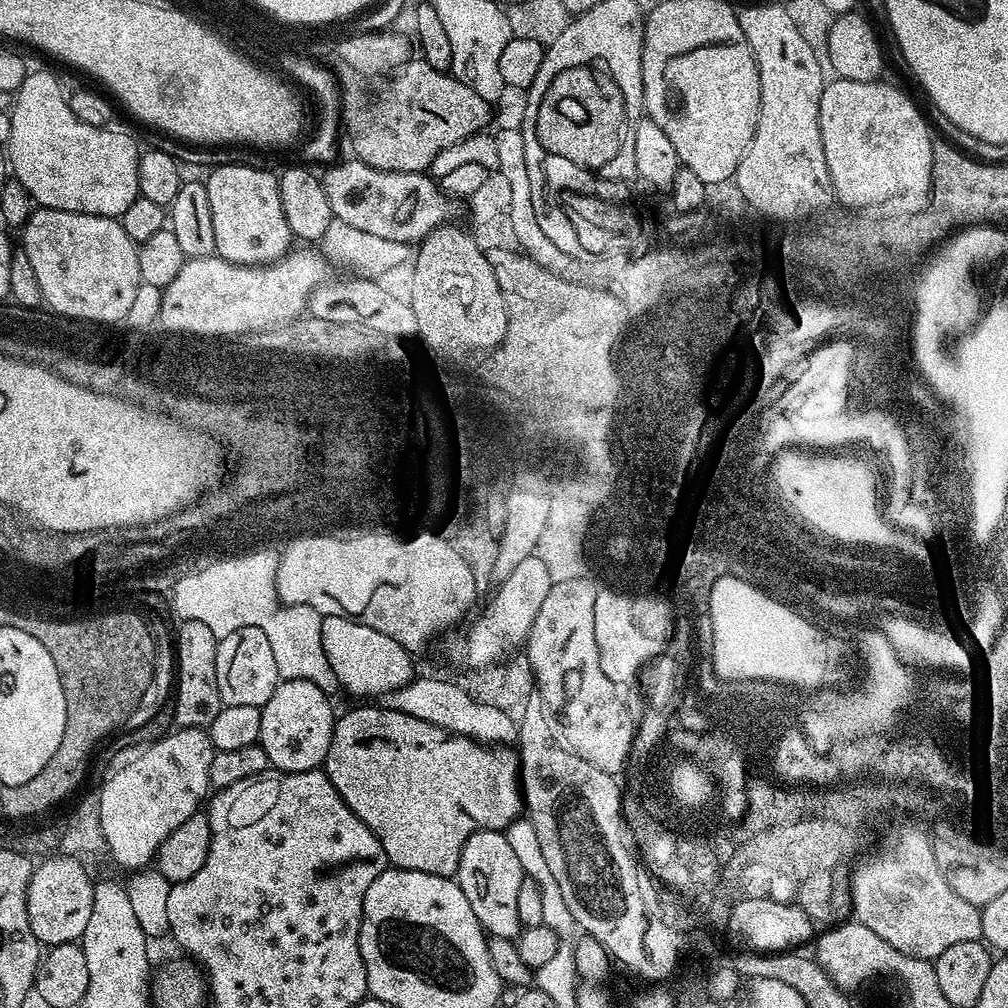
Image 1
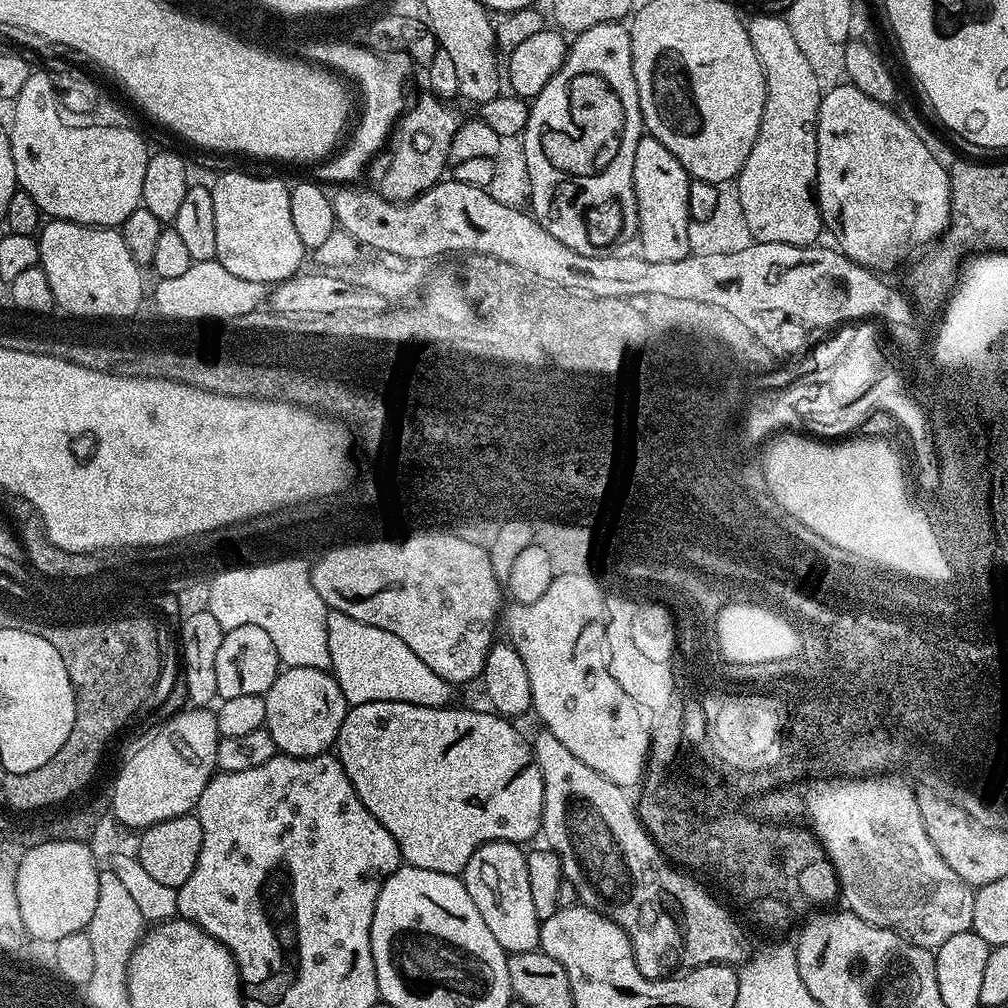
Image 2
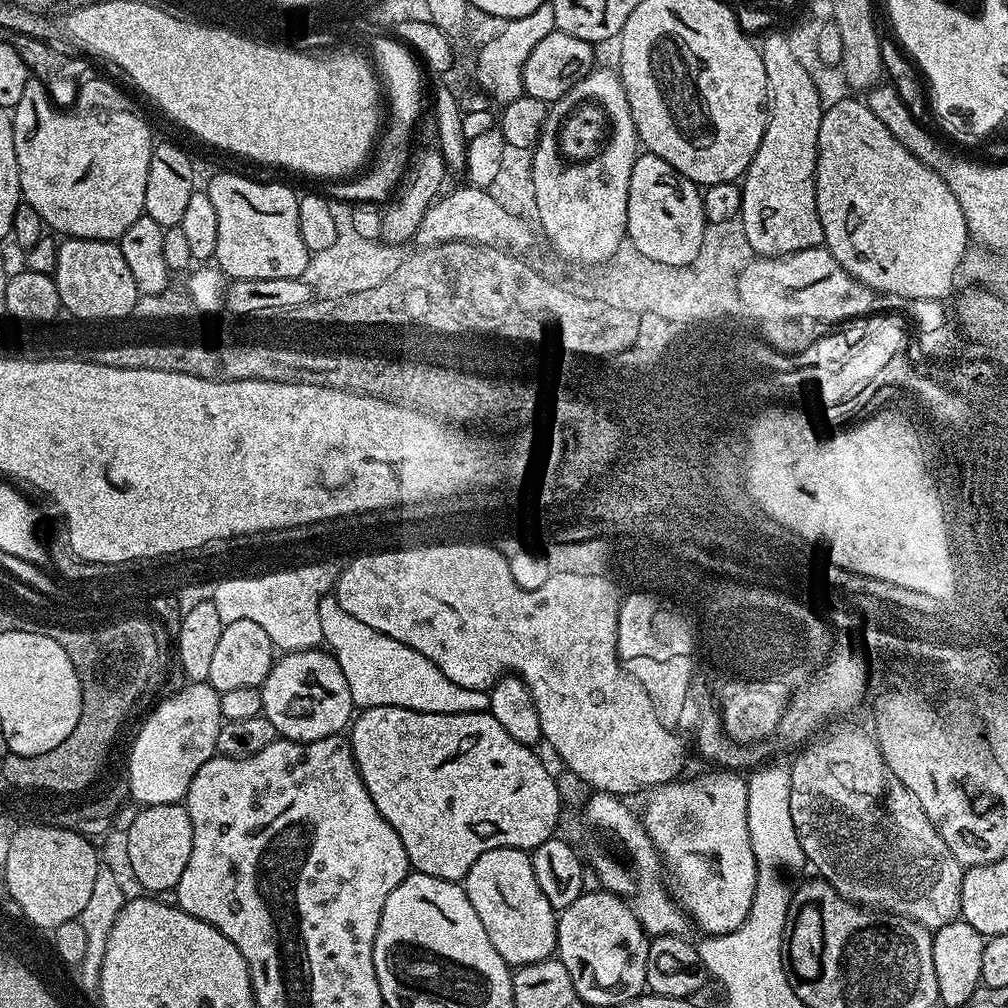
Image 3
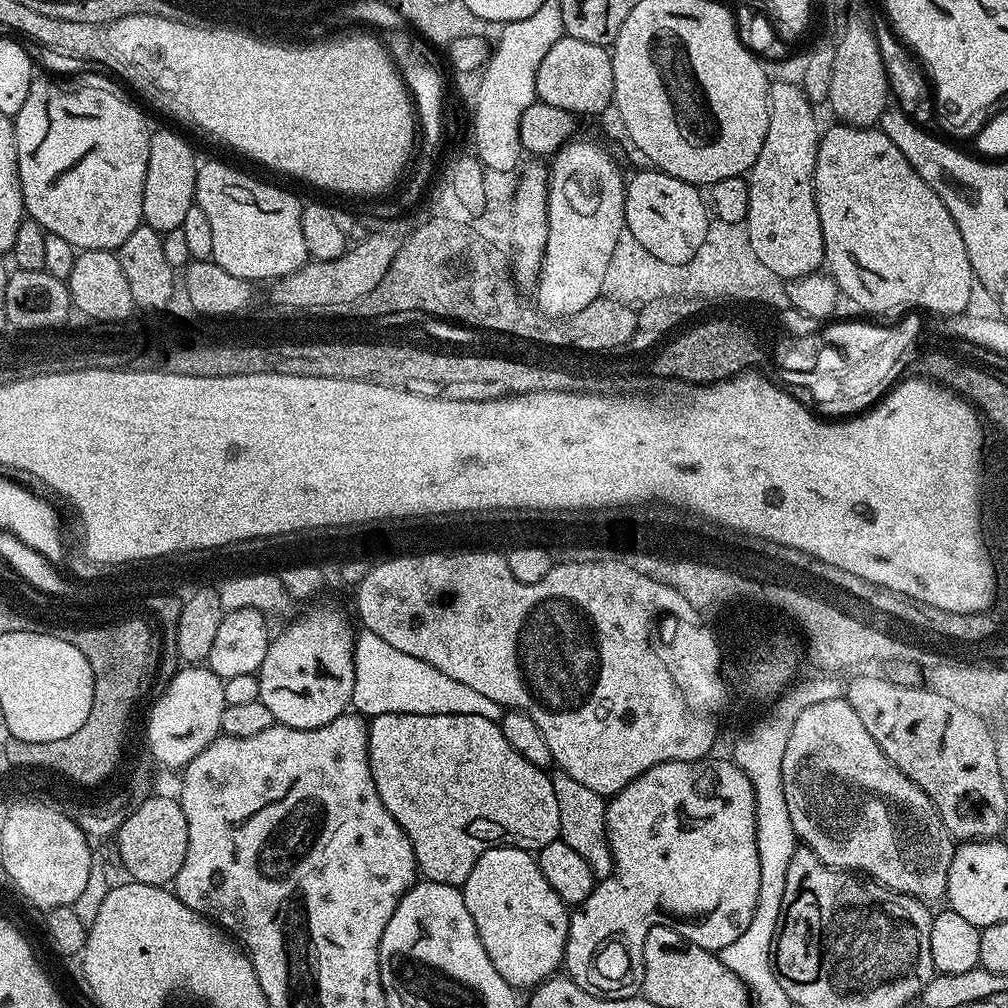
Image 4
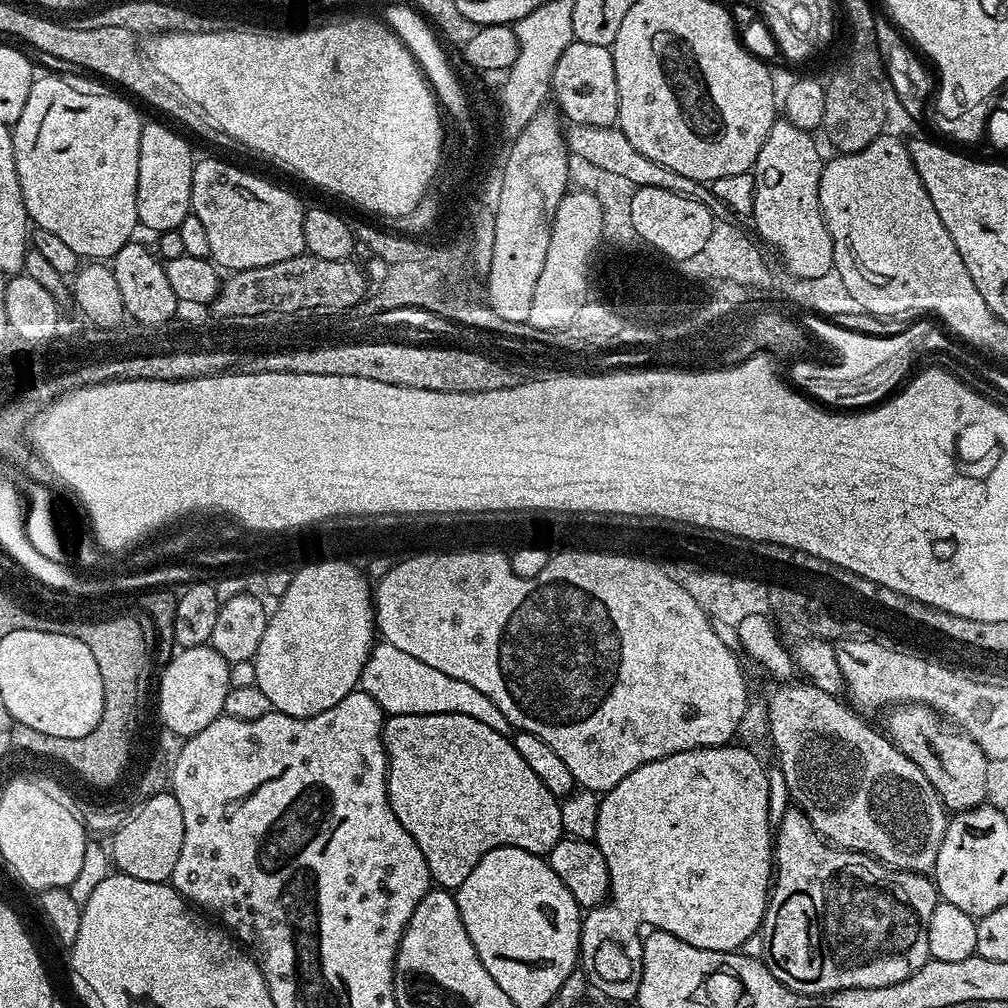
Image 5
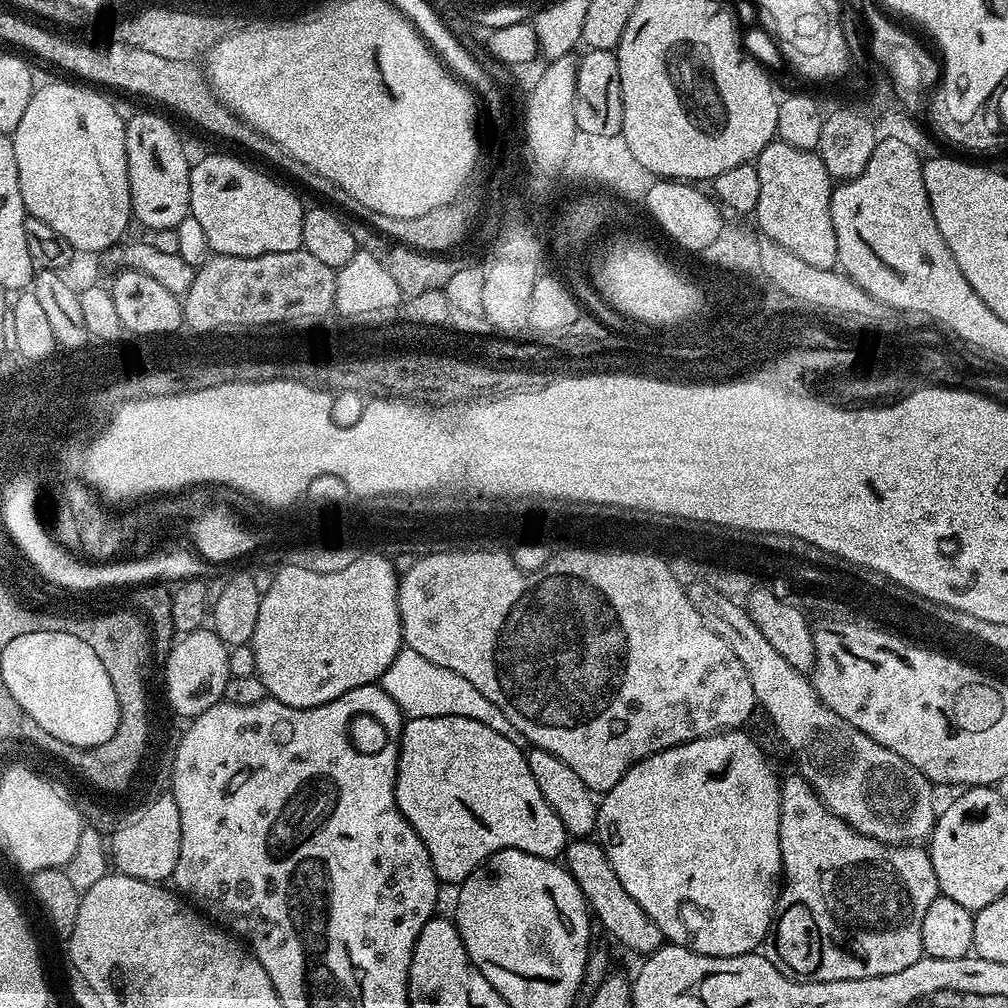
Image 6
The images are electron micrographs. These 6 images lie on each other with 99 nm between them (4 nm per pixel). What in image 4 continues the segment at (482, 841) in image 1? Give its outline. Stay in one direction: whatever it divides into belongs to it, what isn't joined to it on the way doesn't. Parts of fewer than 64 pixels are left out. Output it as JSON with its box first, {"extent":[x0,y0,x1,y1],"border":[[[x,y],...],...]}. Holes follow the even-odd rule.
{"extent":[462,847,570,990],"border":[[[506,847],[486,850],[486,854],[474,862],[474,870],[470,870],[470,878],[466,878],[462,891],[466,910],[470,910],[470,918],[474,918],[478,938],[482,946],[486,946],[486,954],[490,954],[490,962],[494,962],[494,970],[498,970],[512,988],[531,990],[548,977],[557,975],[564,963],[570,908],[554,894],[554,886],[542,878],[539,859],[533,853]]]}

